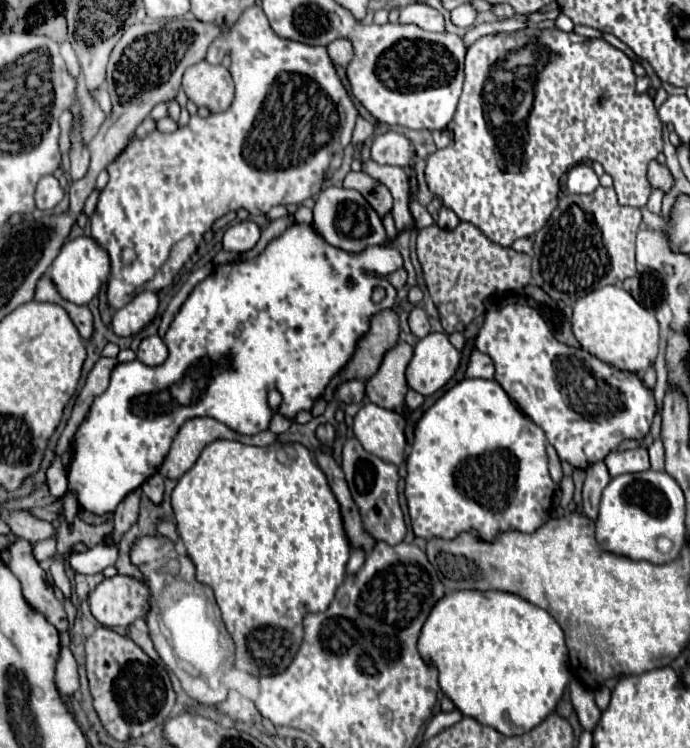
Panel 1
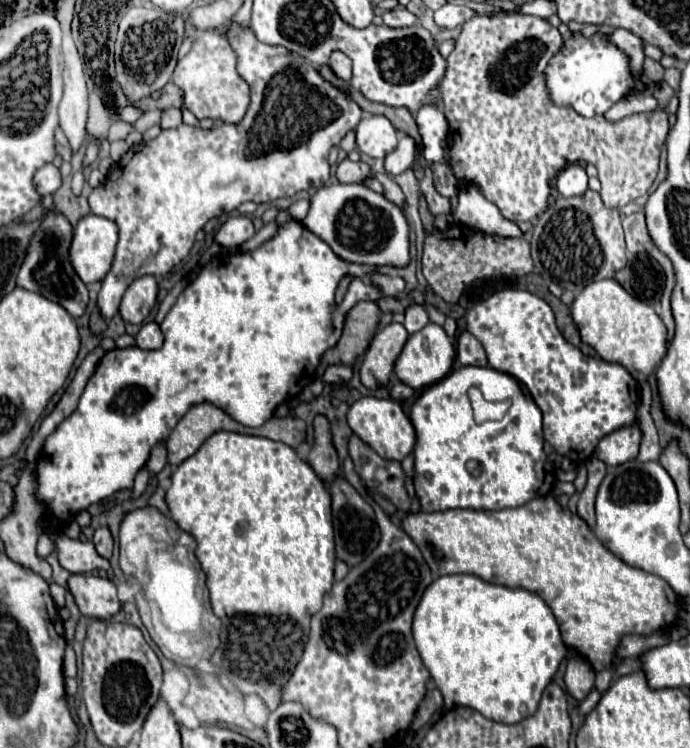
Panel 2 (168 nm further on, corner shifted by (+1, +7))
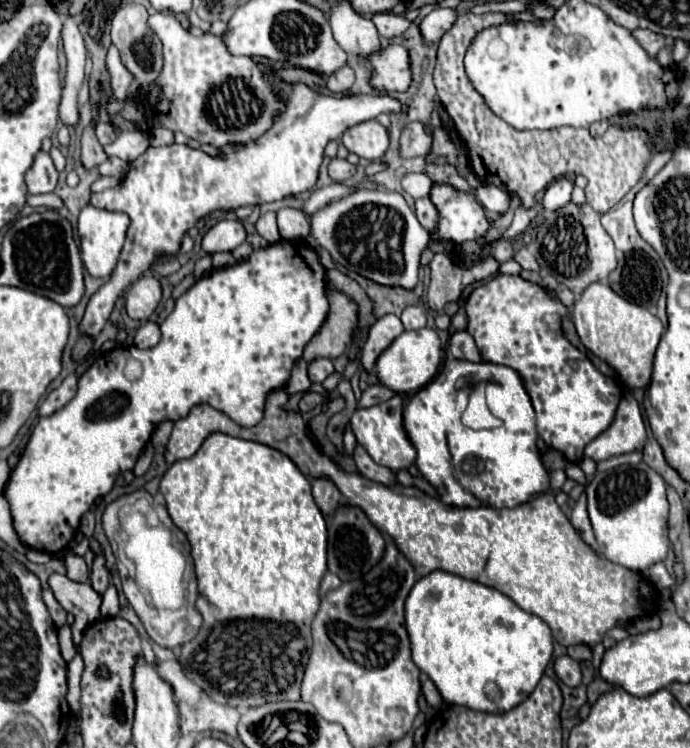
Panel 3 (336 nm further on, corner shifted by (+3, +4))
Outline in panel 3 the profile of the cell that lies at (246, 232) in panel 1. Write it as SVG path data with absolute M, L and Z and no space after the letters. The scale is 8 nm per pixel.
M220 220L202 238L202 248L208 254L232 252L246 240L246 230L240 220Z

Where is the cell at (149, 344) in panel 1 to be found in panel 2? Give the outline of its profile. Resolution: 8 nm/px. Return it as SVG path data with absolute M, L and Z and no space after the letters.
M144 323L136 335L136 345L140 349L160 349L160 345L164 343L162 331L158 327L158 323Z

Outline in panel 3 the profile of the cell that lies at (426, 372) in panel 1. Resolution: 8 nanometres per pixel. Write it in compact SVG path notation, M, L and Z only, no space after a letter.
M422 328L416 332L402 332L390 344L390 348L386 348L380 354L380 358L376 362L376 372L384 386L388 386L390 390L394 390L398 394L406 394L406 392L414 392L414 390L420 390L422 386L426 386L436 376L440 362L442 362L442 344L440 344L436 330Z

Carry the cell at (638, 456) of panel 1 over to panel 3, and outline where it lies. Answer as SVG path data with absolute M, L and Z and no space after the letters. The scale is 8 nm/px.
M628 394L626 398L622 398L610 428L604 430L598 438L594 438L586 446L584 456L592 458L594 462L608 460L612 456L642 450L644 440L646 440L646 430L640 414L640 406L634 400L634 396Z

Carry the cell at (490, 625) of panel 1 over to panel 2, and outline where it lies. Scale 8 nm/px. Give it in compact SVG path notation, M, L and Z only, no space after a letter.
M442 575L432 581L416 607L412 631L420 659L444 695L446 709L466 705L492 721L508 725L522 721L536 711L542 691L566 657L558 623L550 607L538 595L526 589L494 585L476 575Z

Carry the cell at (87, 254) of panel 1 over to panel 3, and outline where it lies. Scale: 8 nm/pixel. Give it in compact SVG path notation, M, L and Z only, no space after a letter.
M86 206L80 212L78 218L78 236L80 236L80 258L84 268L88 270L90 276L94 278L108 278L116 266L118 254L122 250L124 244L124 236L128 230L128 216L120 214L120 212L108 212L108 210L100 210L94 206Z

